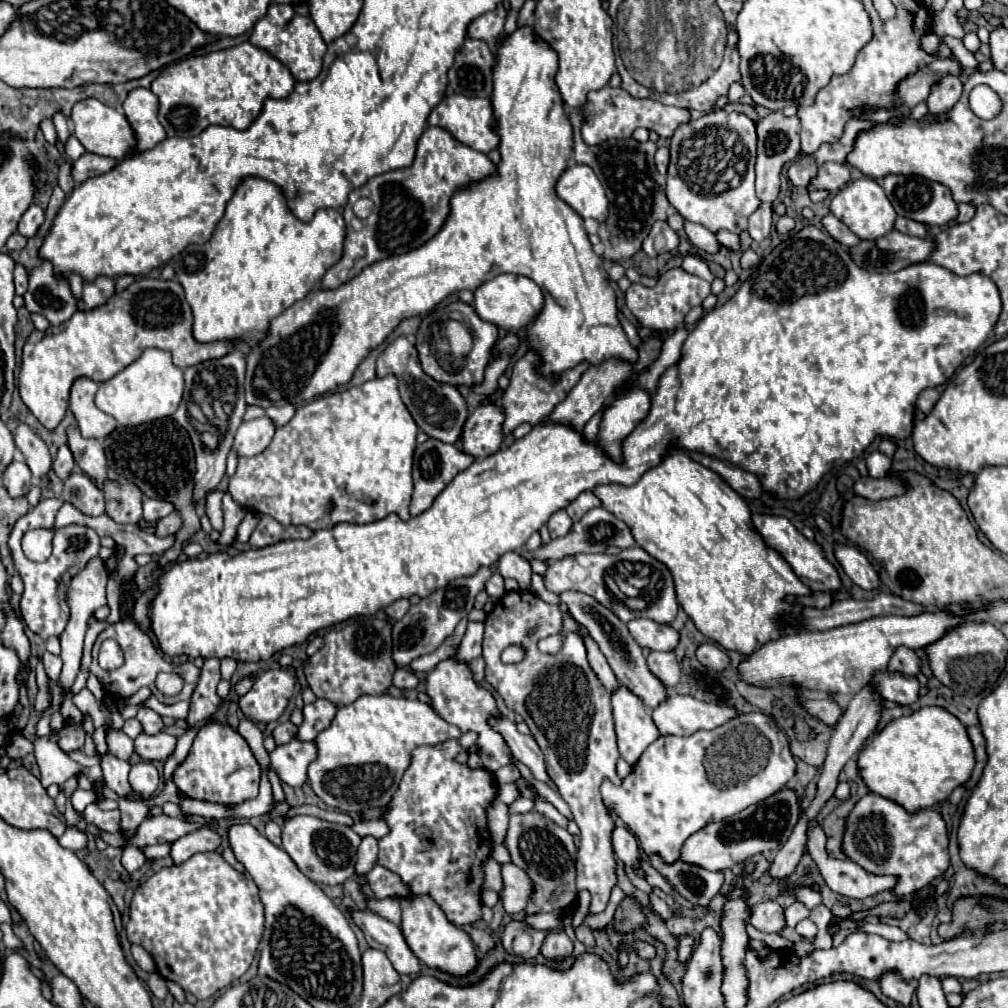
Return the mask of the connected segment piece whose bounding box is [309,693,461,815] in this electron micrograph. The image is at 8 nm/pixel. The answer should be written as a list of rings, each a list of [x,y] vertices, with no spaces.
[[[361,695],[355,703],[341,707],[329,729],[315,739],[319,757],[309,765],[309,783],[315,795],[329,807],[349,815],[365,807],[387,805],[399,787],[399,779],[411,765],[411,753],[421,745],[437,747],[447,739],[457,739],[461,731],[435,715],[435,711],[415,699],[383,695]]]

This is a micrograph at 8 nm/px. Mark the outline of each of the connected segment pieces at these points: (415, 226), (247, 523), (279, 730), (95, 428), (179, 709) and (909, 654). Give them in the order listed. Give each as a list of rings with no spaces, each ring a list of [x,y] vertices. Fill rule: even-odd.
[[[427,127],[417,143],[417,155],[409,169],[395,169],[377,175],[349,195],[349,203],[343,211],[347,225],[343,257],[327,269],[323,289],[339,287],[353,279],[363,267],[391,255],[413,251],[427,243],[427,239],[433,239],[443,229],[443,223],[451,213],[451,195],[471,183],[495,175],[495,171],[497,167],[487,155],[461,145],[445,129]],[[359,197],[369,197],[375,203],[375,209],[367,219],[357,219],[351,213],[351,207]]]
[[[247,511],[245,519],[237,527],[237,541],[239,543],[247,543],[249,537],[251,537],[251,533],[253,533],[253,529],[257,527],[257,523],[259,523],[259,515],[253,513],[253,511]]]
[[[291,721],[277,725],[275,731],[273,731],[273,737],[275,737],[275,741],[277,741],[279,745],[289,743],[291,739],[295,739],[295,735],[297,735],[297,725],[293,725]]]
[[[79,377],[71,387],[71,399],[69,409],[73,411],[77,419],[77,427],[83,437],[87,439],[105,439],[111,431],[115,431],[117,421],[99,411],[93,403],[93,397],[97,393],[97,383],[85,377]]]
[[[149,697],[147,707],[155,709],[159,715],[173,717],[173,719],[185,719],[185,715],[187,715],[187,701],[179,701],[179,703],[173,703],[173,705],[163,705],[155,697]]]
[[[899,647],[889,661],[889,673],[901,673],[901,675],[917,677],[921,673],[921,657],[913,649]]]

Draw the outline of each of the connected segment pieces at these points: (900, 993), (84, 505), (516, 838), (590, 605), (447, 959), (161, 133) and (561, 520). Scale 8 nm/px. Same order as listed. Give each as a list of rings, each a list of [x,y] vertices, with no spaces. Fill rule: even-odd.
[[[885,973],[881,979],[881,991],[889,999],[893,999],[895,1003],[905,1005],[905,1007],[911,1007],[911,997],[915,993],[915,985],[917,985],[915,979],[907,981],[899,973]]]
[[[71,473],[65,479],[63,495],[65,501],[75,505],[85,515],[103,515],[105,513],[105,501],[103,493],[97,489],[95,481],[89,479],[85,473]]]
[[[531,811],[523,815],[511,815],[509,829],[505,835],[505,847],[511,855],[511,863],[527,871],[533,891],[527,901],[527,915],[549,913],[563,909],[565,903],[575,899],[575,841],[573,835],[549,821],[547,817]]]
[[[565,591],[565,593],[561,593],[559,597],[561,597],[563,603],[567,603],[571,617],[573,617],[577,623],[581,623],[581,625],[585,625],[585,627],[589,629],[589,635],[591,635],[593,641],[599,645],[601,653],[605,655],[607,663],[611,665],[611,669],[613,669],[613,673],[615,673],[615,677],[617,677],[617,681],[619,681],[621,685],[625,685],[631,693],[639,695],[639,699],[643,699],[643,705],[645,705],[649,711],[653,711],[659,703],[663,703],[663,699],[667,699],[667,687],[661,683],[661,679],[657,679],[657,677],[649,671],[647,661],[645,661],[645,657],[643,657],[643,653],[641,653],[639,643],[635,643],[635,639],[633,639],[631,633],[627,631],[627,625],[621,623],[611,609],[603,607],[599,601],[591,599],[589,595],[583,595],[581,591]]]
[[[411,895],[401,899],[401,911],[401,931],[405,935],[405,941],[427,967],[443,971],[451,977],[465,977],[467,973],[475,971],[475,967],[479,965],[479,953],[473,939],[467,931],[453,925],[445,917],[443,909],[429,895]]]
[[[133,89],[127,95],[123,109],[137,139],[135,147],[131,149],[133,153],[143,153],[165,139],[165,129],[157,121],[159,101],[149,89]]]
[[[557,511],[549,517],[547,521],[547,527],[549,527],[549,533],[551,533],[551,539],[559,539],[563,535],[567,535],[567,531],[571,529],[573,521],[571,517],[565,513],[565,511]]]

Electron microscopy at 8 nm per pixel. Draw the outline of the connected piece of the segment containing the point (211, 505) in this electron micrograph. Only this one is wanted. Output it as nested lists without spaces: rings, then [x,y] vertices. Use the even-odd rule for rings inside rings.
[[[211,491],[207,497],[205,497],[205,513],[207,517],[211,519],[211,525],[213,529],[221,531],[223,529],[223,513],[221,513],[221,499],[223,499],[223,491]]]

